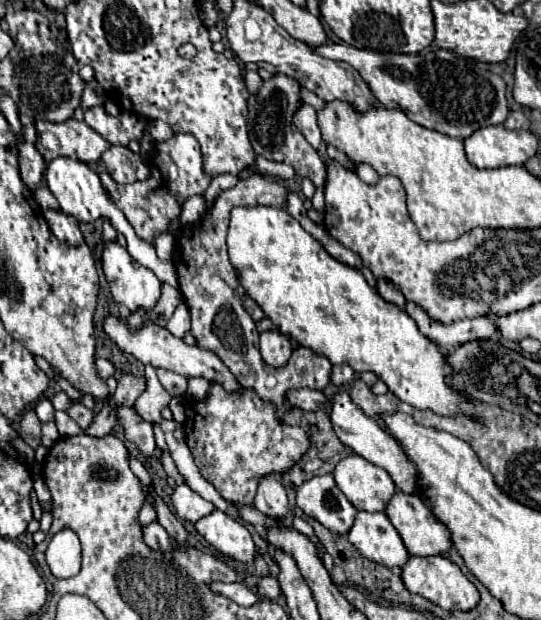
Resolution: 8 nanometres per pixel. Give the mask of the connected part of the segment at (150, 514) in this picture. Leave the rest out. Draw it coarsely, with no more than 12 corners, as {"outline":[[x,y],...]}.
{"outline":[[149,494],[140,509],[140,525],[142,527],[156,519]]}

